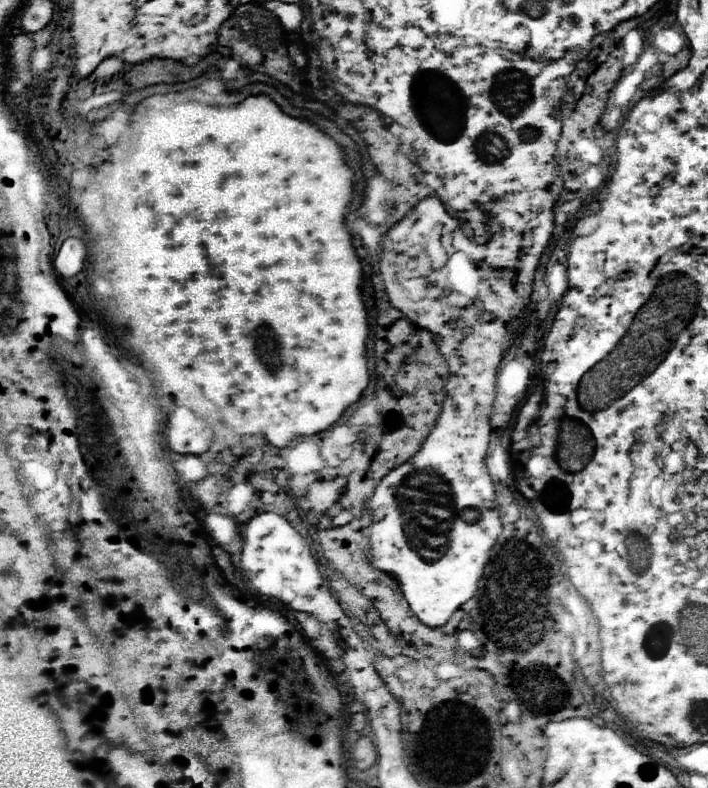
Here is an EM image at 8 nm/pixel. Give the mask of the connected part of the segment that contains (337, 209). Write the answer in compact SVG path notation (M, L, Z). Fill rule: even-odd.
M277 93L277 97L267 95L249 95L245 101L229 107L219 105L205 105L201 101L181 101L171 103L165 109L161 107L161 97L155 101L151 99L151 107L145 111L135 111L133 119L129 123L129 129L119 137L115 147L109 147L103 151L101 159L97 161L95 179L97 189L105 195L105 215L109 223L107 237L101 237L95 241L93 247L93 273L95 277L103 277L113 287L113 301L117 307L117 323L127 329L129 345L137 357L141 359L141 365L151 373L155 387L147 387L147 391L153 391L151 395L161 395L167 401L167 429L165 437L169 447L175 453L193 453L201 455L211 447L213 431L211 427L199 419L197 413L197 389L201 389L203 397L219 409L221 421L229 425L239 435L263 435L271 445L275 447L287 447L293 437L297 435L319 435L327 431L335 421L343 417L349 405L353 405L363 391L369 385L369 367L367 367L367 339L369 339L369 321L367 321L367 309L361 295L361 283L363 283L363 265L355 253L353 247L353 235L345 225L345 215L349 211L349 203L353 197L353 185L355 175L353 169L347 165L343 147L329 137L325 131L337 131L341 129L345 134L358 144L358 150L365 153L365 179L368 180L376 172L375 167L366 156L366 143L359 132L347 121L339 119L331 107L319 99L311 99L309 95L299 95L299 103L283 103L283 95ZM133 227L137 227L137 249L133 249Z

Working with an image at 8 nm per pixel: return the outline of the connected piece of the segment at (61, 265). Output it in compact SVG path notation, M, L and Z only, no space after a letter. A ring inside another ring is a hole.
M69 237L63 241L59 253L55 255L55 269L61 277L73 277L83 269L85 243L79 237Z

